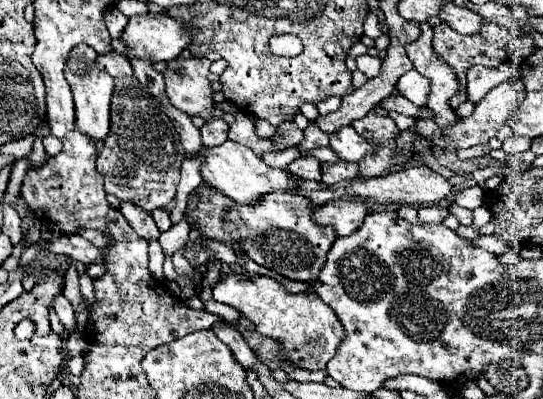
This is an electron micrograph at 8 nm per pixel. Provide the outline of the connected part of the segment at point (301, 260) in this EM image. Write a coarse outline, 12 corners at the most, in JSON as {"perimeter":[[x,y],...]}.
{"perimeter":[[202,182],[184,220],[314,282],[336,240],[290,192],[238,204]]}

